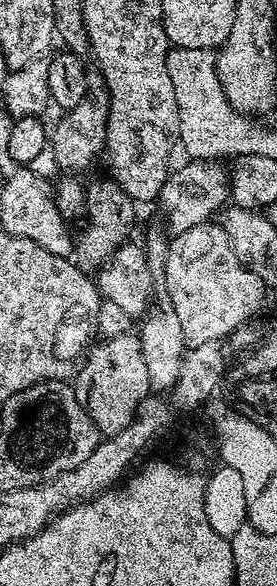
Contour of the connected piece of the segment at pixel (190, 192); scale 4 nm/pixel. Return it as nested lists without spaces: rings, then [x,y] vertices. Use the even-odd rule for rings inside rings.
[[[195,159],[171,170],[156,200],[157,206],[162,206],[162,215],[167,223],[165,226],[171,236],[184,233],[192,226],[211,222],[227,206],[230,199],[230,171],[222,167],[225,166],[218,161]]]

